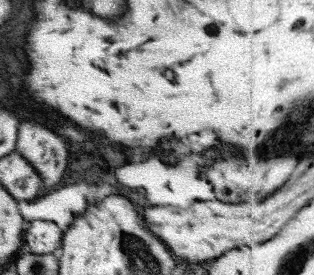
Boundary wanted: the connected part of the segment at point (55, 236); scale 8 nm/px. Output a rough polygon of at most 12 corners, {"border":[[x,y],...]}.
{"border":[[31,220],[22,234],[24,250],[49,254],[60,248],[62,230]]}

